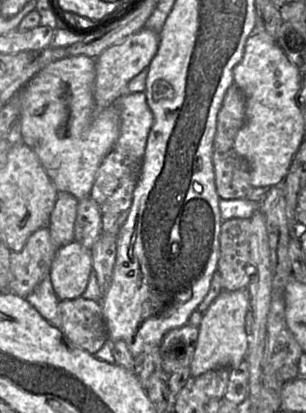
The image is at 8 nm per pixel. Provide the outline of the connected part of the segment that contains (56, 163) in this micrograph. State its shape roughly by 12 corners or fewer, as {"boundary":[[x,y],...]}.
{"boundary":[[95,59],[18,92],[21,143],[57,191],[89,196],[120,115],[96,112]]}

